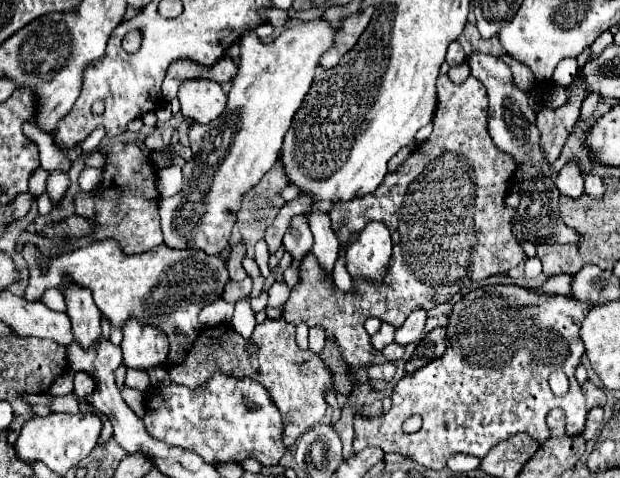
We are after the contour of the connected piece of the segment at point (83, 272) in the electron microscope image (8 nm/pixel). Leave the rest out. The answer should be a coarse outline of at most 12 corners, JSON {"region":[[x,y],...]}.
{"region":[[115,239],[47,259],[27,241],[25,299],[71,281],[115,327],[167,333],[161,369],[185,359],[227,261],[165,243]]}

